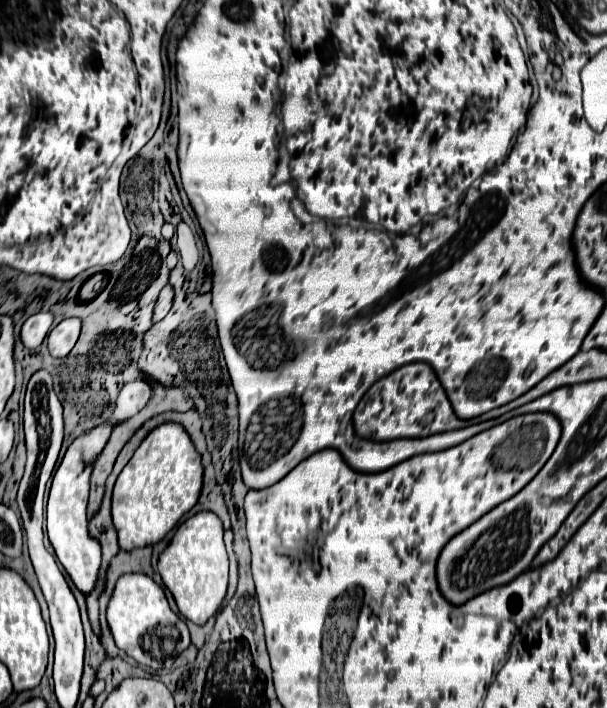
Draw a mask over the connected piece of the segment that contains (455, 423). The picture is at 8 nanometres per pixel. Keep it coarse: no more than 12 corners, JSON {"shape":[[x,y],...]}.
{"shape":[[430,364],[380,378],[354,412],[368,440],[470,426]]}

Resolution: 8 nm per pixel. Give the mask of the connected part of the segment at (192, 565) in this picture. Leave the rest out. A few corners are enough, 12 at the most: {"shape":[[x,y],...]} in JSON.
{"shape":[[222,520],[178,526],[158,572],[180,614],[206,624],[228,590]]}

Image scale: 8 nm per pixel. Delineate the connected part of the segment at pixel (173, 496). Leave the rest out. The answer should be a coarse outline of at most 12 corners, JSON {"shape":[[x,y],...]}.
{"shape":[[154,428],[116,480],[122,550],[158,544],[198,502],[202,456]]}

